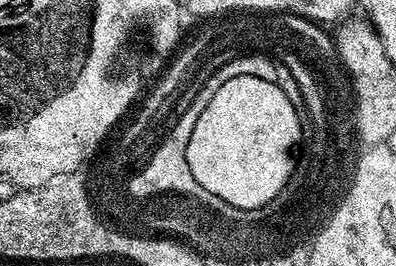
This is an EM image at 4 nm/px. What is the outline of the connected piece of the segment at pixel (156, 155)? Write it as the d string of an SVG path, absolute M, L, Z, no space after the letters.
M265 54L237 55L207 78L205 84L197 89L191 104L180 113L182 116L178 118L177 125L165 137L162 135L158 139L156 147L149 153L145 162L132 173L133 192L157 192L157 188L181 188L181 192L193 192L193 196L205 196L205 192L201 192L201 188L197 188L197 182L193 184L193 178L186 167L185 141L189 137L189 131L194 129L198 114L204 114L207 102L211 102L212 96L215 95L215 90L219 90L219 86L223 86L223 82L231 82L231 78L243 78L248 75L268 77L275 86L279 86L279 90L283 90L283 94L287 94L287 99L290 100L291 106L295 106L295 114L299 118L299 122L303 126L312 125L311 114L308 113L304 102L304 94L300 92L300 88L289 72L288 67L273 68L272 62L267 57L269 56Z

